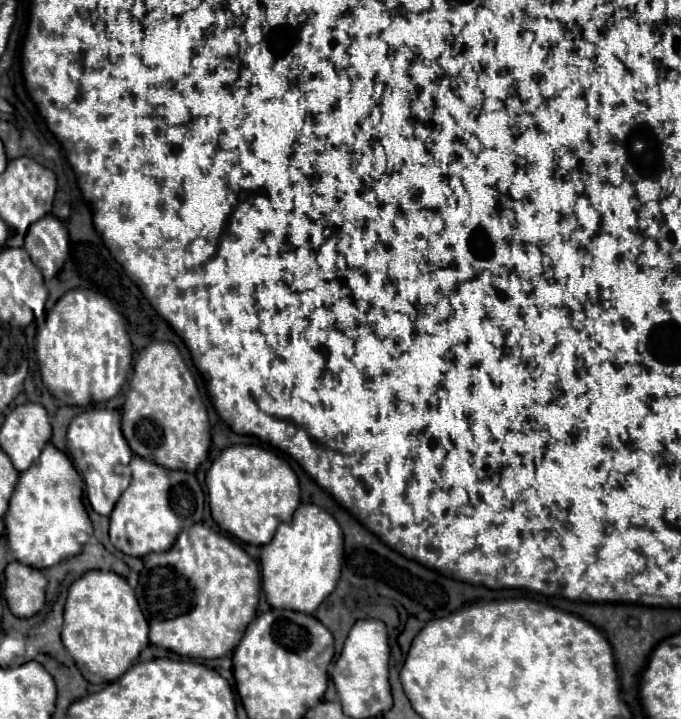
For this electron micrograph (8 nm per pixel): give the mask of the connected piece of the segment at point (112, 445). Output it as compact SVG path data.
M88 409L80 415L76 415L68 427L68 451L70 451L70 457L72 457L72 463L76 467L76 471L80 473L82 481L84 481L84 489L86 489L86 499L90 501L92 509L100 515L110 515L116 499L128 489L128 483L130 483L130 469L128 469L128 463L132 459L132 451L120 431L120 413L114 409Z

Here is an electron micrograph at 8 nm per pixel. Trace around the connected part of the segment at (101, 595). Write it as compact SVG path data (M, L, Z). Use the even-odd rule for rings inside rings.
M86 571L76 579L64 605L62 643L90 683L116 681L148 645L148 621L128 581L114 571Z

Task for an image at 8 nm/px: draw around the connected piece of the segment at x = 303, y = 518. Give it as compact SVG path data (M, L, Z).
M300 505L290 523L280 523L270 543L262 547L262 589L274 609L292 609L312 615L334 591L344 551L344 537L334 521L318 505Z

